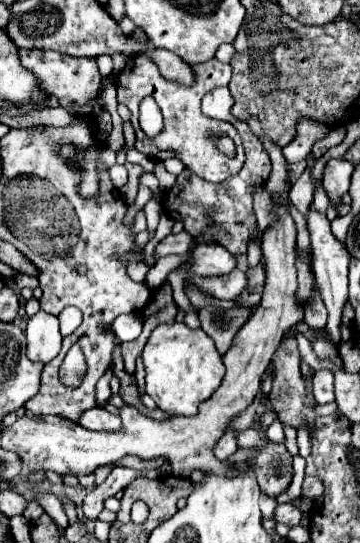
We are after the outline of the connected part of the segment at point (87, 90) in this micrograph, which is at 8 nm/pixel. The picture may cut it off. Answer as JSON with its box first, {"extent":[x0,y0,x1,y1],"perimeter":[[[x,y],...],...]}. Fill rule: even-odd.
{"extent":[19,49,101,107],"perimeter":[[[19,49],[21,63],[29,71],[33,71],[39,79],[41,85],[45,87],[47,93],[55,95],[61,103],[61,107],[67,107],[71,103],[75,105],[85,105],[89,99],[95,99],[99,93],[101,85],[101,73],[97,69],[97,61],[91,57],[69,57],[57,51],[23,51]]]}

